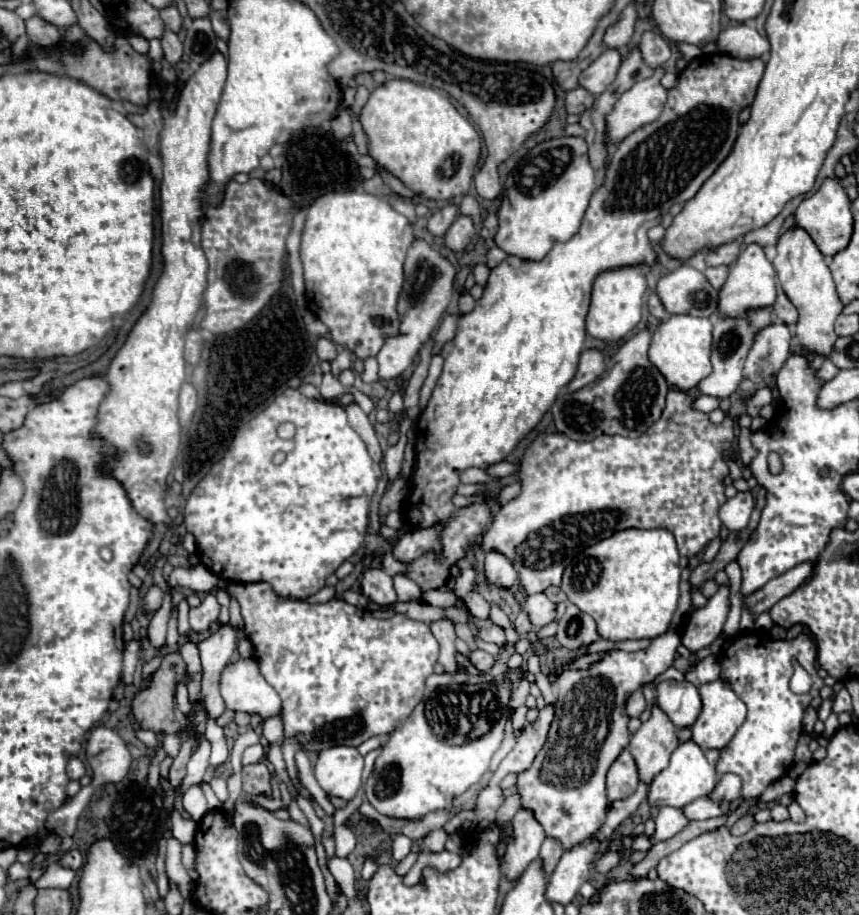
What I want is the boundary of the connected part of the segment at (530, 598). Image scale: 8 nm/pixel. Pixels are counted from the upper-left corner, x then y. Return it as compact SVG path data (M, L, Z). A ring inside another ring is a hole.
M545 593L527 595L523 601L523 611L529 615L533 627L545 627L555 619L555 603L551 603Z

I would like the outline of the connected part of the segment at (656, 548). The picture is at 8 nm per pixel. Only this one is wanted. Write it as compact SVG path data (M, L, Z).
M625 529L585 549L565 567L561 589L597 623L603 639L653 639L669 629L677 609L680 555L667 529Z

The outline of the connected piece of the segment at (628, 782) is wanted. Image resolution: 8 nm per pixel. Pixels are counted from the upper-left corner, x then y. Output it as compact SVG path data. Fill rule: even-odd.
M625 749L607 773L607 797L609 801L625 799L635 793L637 785L639 785L637 765L635 765L633 755Z

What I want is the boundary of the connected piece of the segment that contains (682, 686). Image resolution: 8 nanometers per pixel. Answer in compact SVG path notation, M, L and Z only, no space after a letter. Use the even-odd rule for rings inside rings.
M661 681L655 687L655 703L675 727L691 727L701 713L701 697L689 681Z

